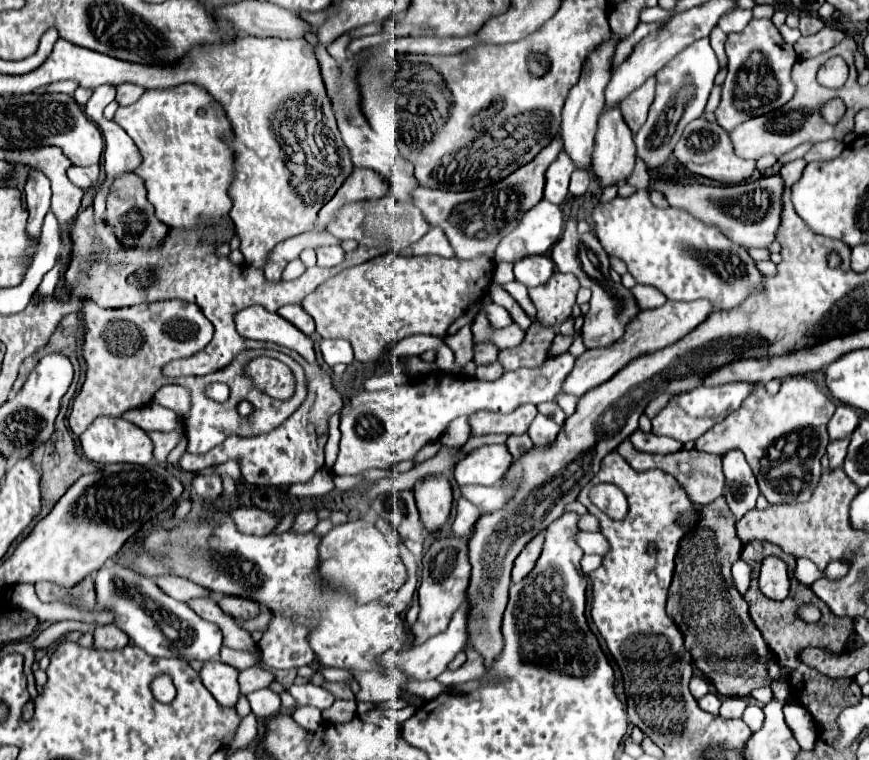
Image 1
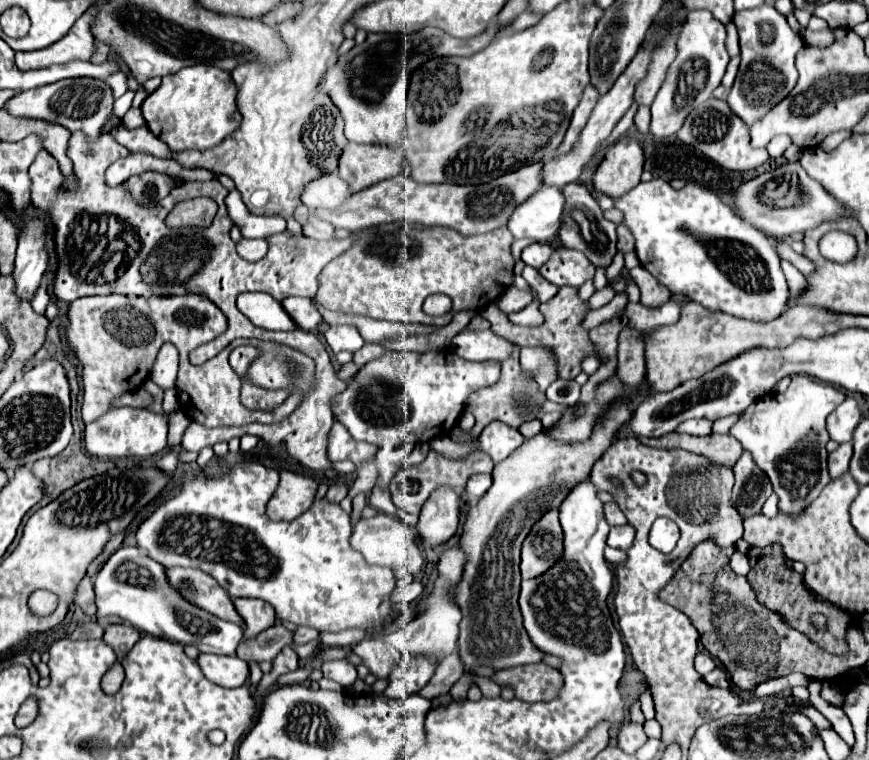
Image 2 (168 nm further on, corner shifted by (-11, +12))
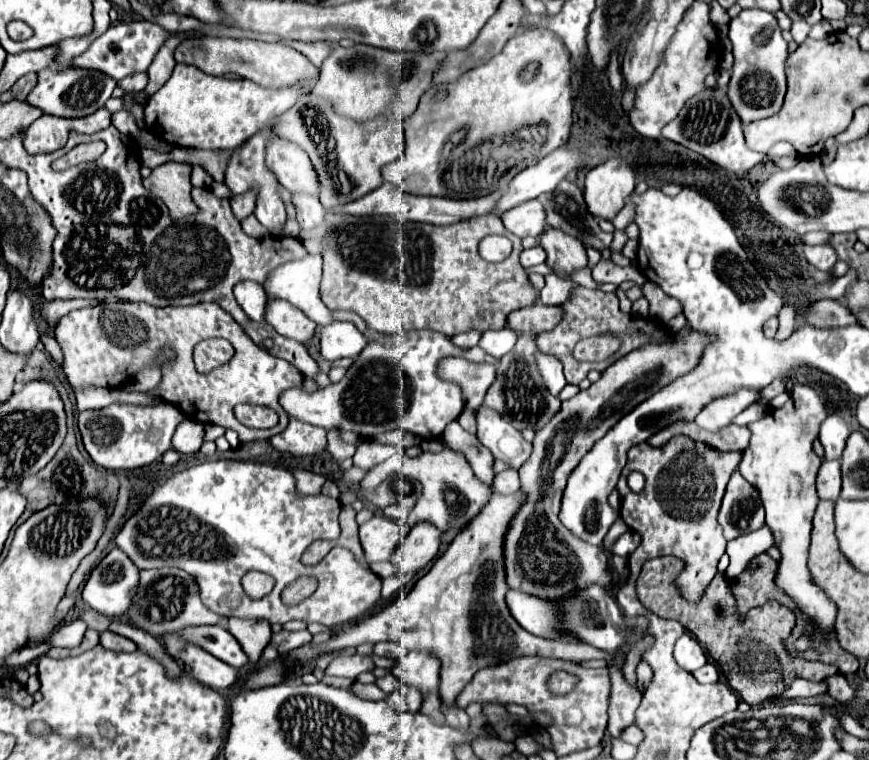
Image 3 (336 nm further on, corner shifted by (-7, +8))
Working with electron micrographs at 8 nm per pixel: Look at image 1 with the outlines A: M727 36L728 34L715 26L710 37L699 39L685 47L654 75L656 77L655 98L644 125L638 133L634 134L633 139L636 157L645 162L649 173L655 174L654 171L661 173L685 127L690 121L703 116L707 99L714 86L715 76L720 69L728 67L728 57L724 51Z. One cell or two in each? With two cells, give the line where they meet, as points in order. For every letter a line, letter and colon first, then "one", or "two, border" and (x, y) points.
A: two, border (710, 37), (709, 43), (720, 68)

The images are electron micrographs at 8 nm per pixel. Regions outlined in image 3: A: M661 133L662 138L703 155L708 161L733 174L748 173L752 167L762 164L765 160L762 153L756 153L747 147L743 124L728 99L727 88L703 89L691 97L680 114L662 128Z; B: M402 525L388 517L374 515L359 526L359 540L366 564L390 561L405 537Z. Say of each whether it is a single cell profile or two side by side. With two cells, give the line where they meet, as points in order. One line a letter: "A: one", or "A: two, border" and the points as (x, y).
A: one
B: one

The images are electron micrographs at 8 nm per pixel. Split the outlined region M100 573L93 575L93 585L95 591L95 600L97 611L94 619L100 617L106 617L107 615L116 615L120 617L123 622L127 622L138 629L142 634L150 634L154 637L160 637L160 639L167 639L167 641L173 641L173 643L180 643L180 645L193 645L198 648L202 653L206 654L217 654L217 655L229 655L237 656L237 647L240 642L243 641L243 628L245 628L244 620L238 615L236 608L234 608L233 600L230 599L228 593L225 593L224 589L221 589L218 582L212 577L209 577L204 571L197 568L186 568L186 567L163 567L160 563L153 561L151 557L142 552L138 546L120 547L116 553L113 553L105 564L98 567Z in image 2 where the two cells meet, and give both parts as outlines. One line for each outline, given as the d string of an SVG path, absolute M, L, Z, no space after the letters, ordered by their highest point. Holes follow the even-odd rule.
M138 546L120 547L113 553L105 564L98 567L100 573L93 575L93 585L97 611L94 619L116 615L123 622L127 622L138 629L142 634L150 634L160 639L167 639L180 645L193 645L202 653L237 656L237 647L243 641L243 627L207 613L196 605L189 603L175 591L166 577L165 567L153 561L151 557L142 552Z
M167 567L166 577L171 587L186 601L211 615L245 628L244 620L234 608L233 600L218 582L197 568Z

